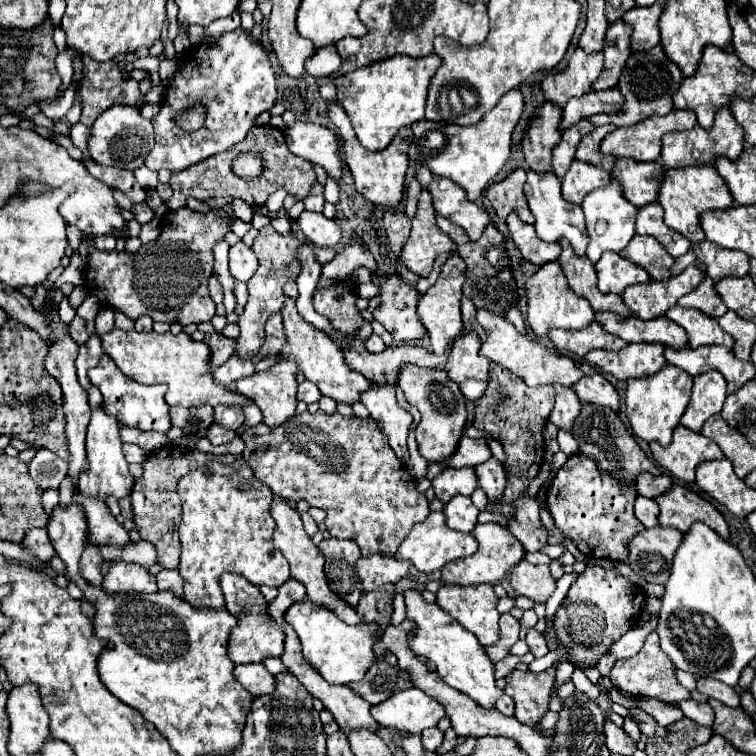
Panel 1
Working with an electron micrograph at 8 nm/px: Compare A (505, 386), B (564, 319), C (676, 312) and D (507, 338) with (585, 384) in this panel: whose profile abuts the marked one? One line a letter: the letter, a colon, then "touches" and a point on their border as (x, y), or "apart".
A: apart
B: apart
C: apart
D: touches (581, 376)

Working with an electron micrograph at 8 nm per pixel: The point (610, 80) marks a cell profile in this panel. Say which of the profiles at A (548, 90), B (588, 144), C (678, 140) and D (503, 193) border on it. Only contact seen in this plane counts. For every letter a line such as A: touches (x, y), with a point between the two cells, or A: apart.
A: touches (600, 71)
B: apart
C: apart
D: apart

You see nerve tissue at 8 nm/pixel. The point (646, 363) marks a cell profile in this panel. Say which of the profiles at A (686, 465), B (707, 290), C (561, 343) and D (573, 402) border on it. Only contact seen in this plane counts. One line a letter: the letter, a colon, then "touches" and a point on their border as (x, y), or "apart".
A: apart
B: apart
C: touches (604, 349)
D: apart

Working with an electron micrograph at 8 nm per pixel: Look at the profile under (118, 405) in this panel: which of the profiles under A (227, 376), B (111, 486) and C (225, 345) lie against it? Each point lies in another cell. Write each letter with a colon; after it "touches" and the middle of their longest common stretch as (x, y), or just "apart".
A: apart
B: touches (110, 414)
C: apart

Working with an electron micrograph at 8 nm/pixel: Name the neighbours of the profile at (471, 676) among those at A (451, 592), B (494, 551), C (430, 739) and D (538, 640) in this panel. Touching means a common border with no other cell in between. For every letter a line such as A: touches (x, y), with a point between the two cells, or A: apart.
A: touches (459, 623)
B: apart
C: apart
D: apart

